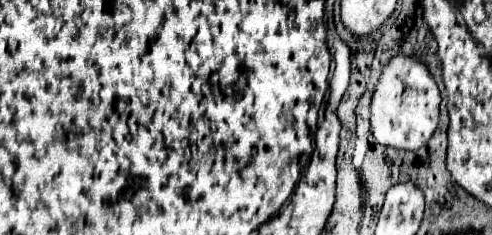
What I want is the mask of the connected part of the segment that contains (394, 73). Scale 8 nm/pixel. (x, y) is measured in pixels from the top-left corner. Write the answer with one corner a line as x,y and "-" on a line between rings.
396,54
380,72
378,84
370,102
370,134
382,146
398,150
418,150
428,144
432,132
438,126
440,90
436,86
430,68
422,58

